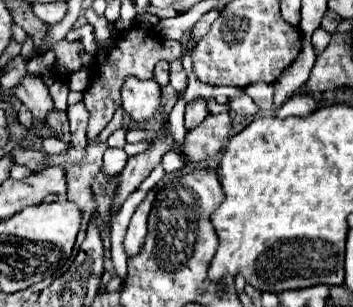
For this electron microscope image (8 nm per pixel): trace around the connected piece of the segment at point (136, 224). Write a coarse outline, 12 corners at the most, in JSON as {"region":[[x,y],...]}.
{"region":[[156,188],[136,208],[124,240],[126,254],[138,254]]}

